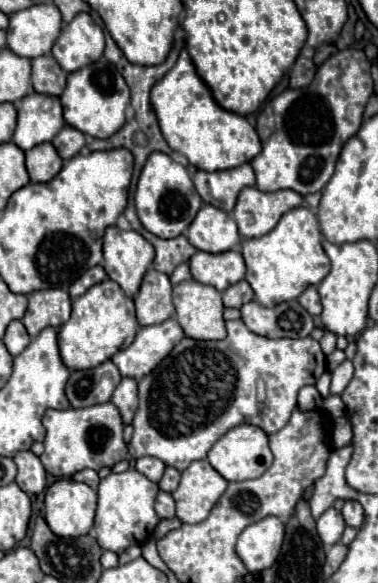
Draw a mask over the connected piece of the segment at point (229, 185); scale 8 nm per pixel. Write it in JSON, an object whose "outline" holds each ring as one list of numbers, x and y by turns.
{"outline":[[241,164,237,168,219,172,199,170,193,182,205,204,213,204,225,212,231,212,235,208,239,192,245,186,255,186,255,172,251,164]]}

